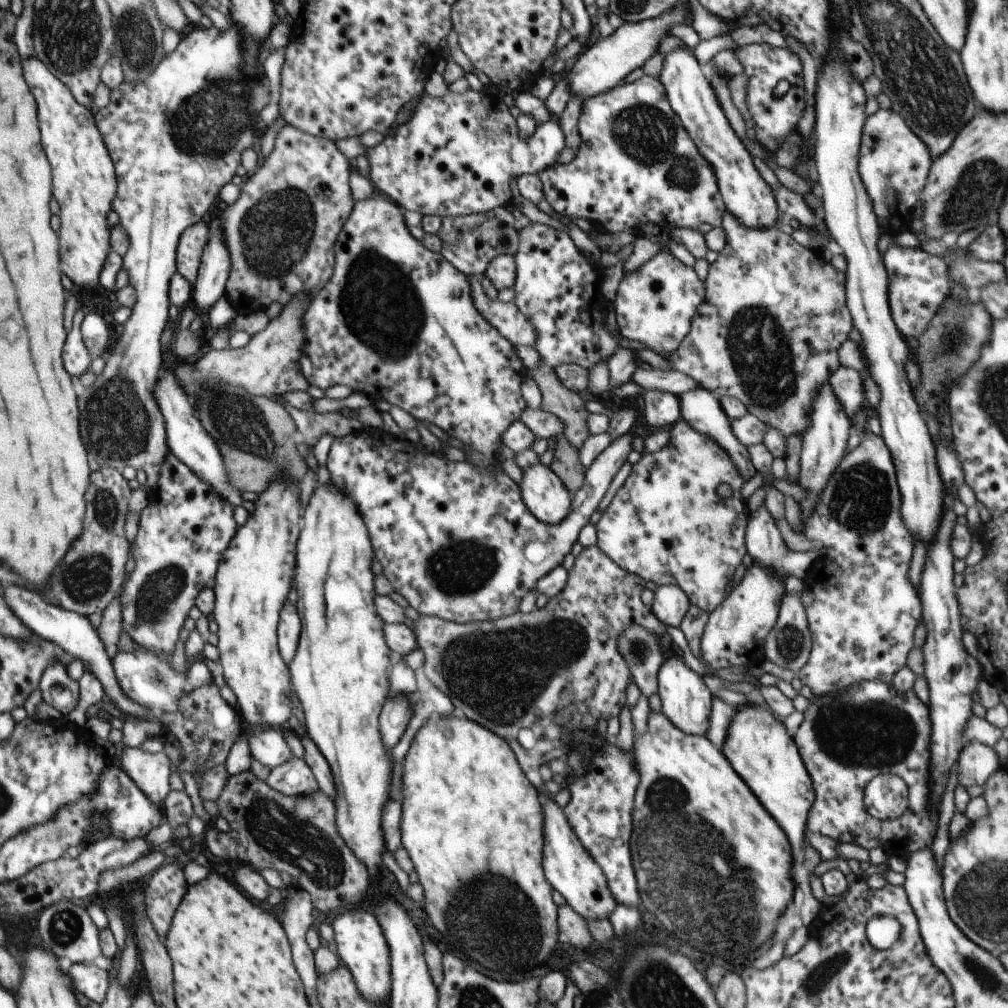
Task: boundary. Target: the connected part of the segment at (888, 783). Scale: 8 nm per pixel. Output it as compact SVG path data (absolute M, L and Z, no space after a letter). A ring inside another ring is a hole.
M898 775L875 776L862 792L862 807L878 821L890 821L909 807L908 785Z

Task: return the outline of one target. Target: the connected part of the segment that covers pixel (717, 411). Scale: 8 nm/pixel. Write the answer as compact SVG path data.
M696 387L695 389L686 391L679 396L681 404L681 419L686 421L694 430L705 434L717 442L733 460L736 470L748 481L752 478L757 470L754 468L749 457L747 446L744 446L736 436L733 435L731 421L724 412L720 401L716 399L708 389L704 387Z

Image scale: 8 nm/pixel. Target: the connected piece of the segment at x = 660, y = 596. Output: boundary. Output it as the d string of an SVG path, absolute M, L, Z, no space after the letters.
M659 586L654 592L651 611L667 626L679 627L689 608L689 598L679 586Z

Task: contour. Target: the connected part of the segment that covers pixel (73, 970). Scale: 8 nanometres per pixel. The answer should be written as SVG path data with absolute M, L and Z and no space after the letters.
M73 963L69 968L68 982L74 982L74 988L100 1004L104 1002L108 982L108 971L83 963Z

